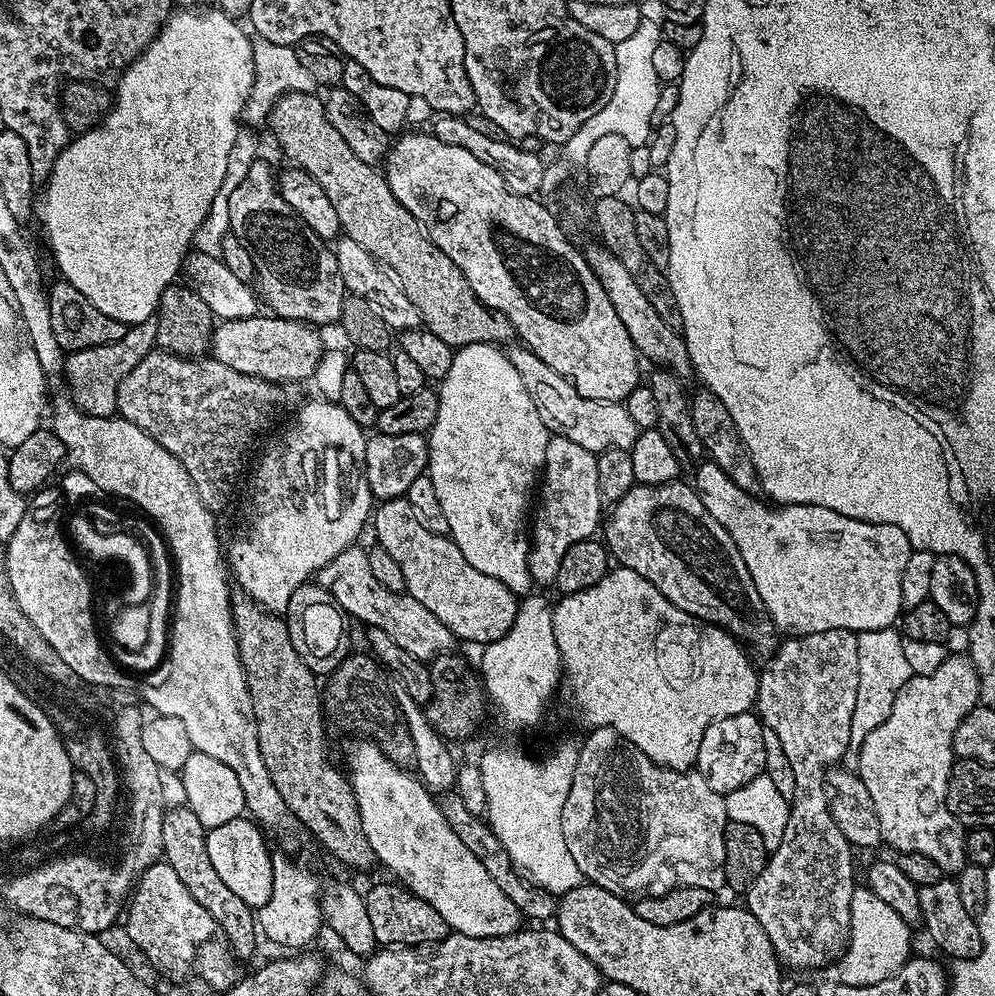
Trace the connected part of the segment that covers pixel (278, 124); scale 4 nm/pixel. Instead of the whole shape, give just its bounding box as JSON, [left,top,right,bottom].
[270,91,513,350]

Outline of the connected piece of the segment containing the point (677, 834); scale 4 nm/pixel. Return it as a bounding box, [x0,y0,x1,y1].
[562,728,729,896]

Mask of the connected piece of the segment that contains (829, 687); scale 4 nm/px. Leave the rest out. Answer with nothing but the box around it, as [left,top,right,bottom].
[746,628,859,968]

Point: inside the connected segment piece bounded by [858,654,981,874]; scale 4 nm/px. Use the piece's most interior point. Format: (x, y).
(905, 762)

